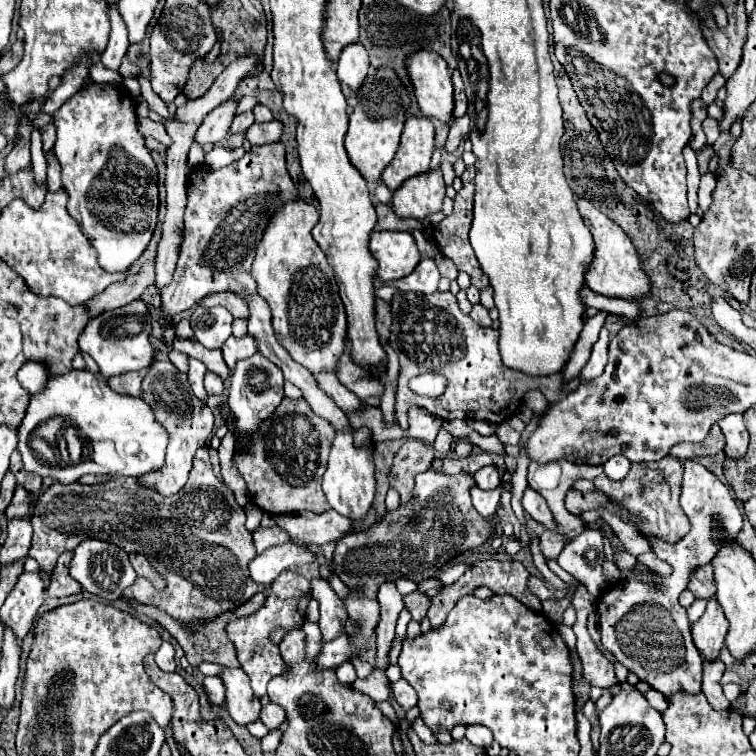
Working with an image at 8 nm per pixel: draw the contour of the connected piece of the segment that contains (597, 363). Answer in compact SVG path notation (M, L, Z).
M602 329L598 341L596 341L594 347L592 347L590 361L588 361L588 363L584 365L584 369L580 371L580 379L582 379L582 381L592 381L592 379L596 379L596 377L604 371L606 361L608 361L608 331Z

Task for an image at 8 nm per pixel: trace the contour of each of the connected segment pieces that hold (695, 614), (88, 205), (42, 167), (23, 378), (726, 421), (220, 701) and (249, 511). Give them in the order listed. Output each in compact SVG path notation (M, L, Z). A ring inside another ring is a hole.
M694 599L694 603L688 607L688 621L696 623L696 619L700 619L700 613L704 613L706 607L706 599Z
M86 85L54 113L54 125L54 155L62 165L62 185L70 193L68 211L74 211L74 219L78 211L80 229L98 251L100 267L110 273L126 273L148 245L158 217L158 171L136 129L132 97L124 85Z
M34 129L34 133L32 133L32 167L34 167L36 179L46 181L46 159L44 159L42 137L40 137L38 129Z
M28 361L28 363L18 371L18 381L20 381L20 385L22 385L30 395L40 393L40 391L44 389L44 385L46 385L48 379L50 379L50 375L48 375L46 367L40 365L40 363Z
M732 413L726 415L724 419L718 421L724 437L726 437L726 447L724 453L730 457L742 457L748 449L748 431L744 427L744 415L742 413Z
M204 677L204 689L206 689L210 705L214 705L214 707L224 705L224 691L226 689L224 689L224 683L220 677Z
M251 501L245 505L244 511L246 513L245 526L250 532L253 532L260 525L263 517L263 511Z

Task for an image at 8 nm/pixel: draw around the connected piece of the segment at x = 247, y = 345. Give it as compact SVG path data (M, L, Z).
M232 335L232 337L228 337L228 343L224 343L222 353L224 353L226 365L232 369L238 359L246 359L246 357L256 353L256 343L254 343L254 339L250 335L244 335L240 339Z

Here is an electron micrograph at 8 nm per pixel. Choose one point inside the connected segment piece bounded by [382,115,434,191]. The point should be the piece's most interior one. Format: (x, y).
(417, 145)

